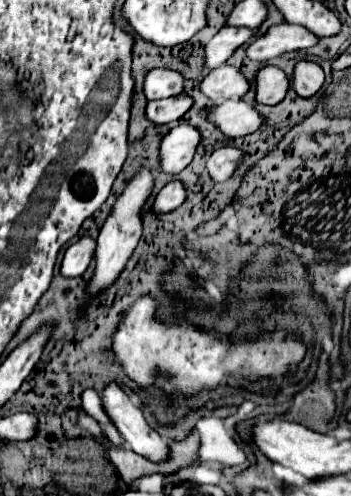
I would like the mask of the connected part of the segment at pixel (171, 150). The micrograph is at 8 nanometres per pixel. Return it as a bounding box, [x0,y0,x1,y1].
[160,125,200,175]

